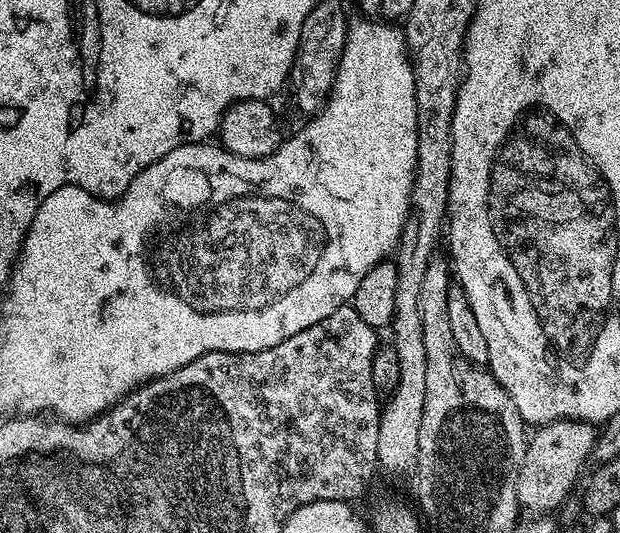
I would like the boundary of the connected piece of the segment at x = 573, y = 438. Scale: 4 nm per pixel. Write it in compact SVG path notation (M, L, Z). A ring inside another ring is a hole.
M553 420L551 423L540 425L530 435L524 450L523 461L517 471L516 492L518 503L533 512L533 514L547 514L555 509L569 494L579 476L585 462L592 455L594 444L598 438L596 427L588 421L579 420Z

